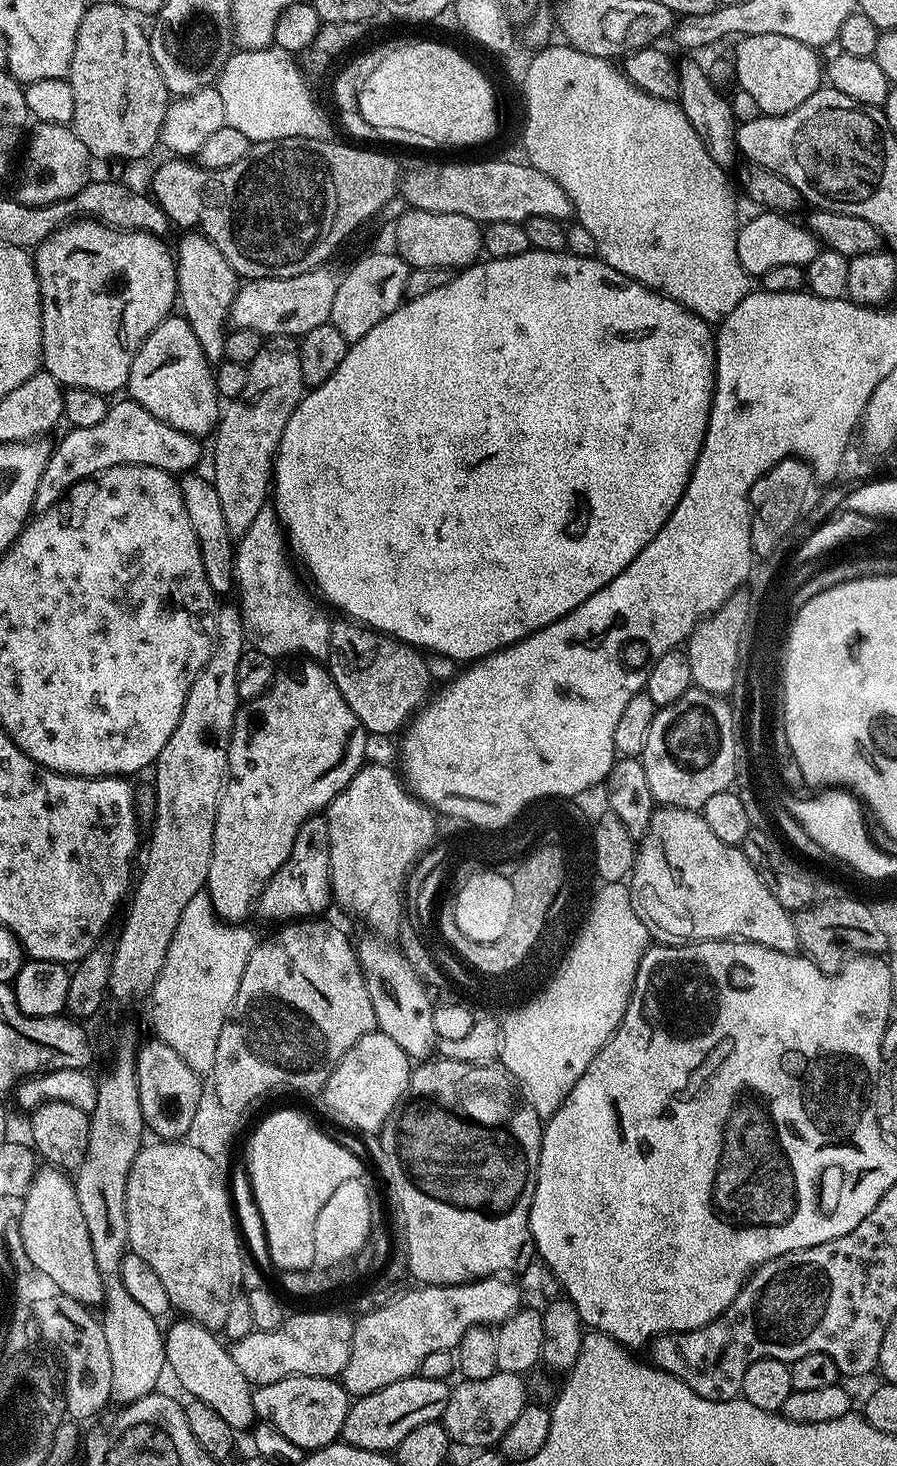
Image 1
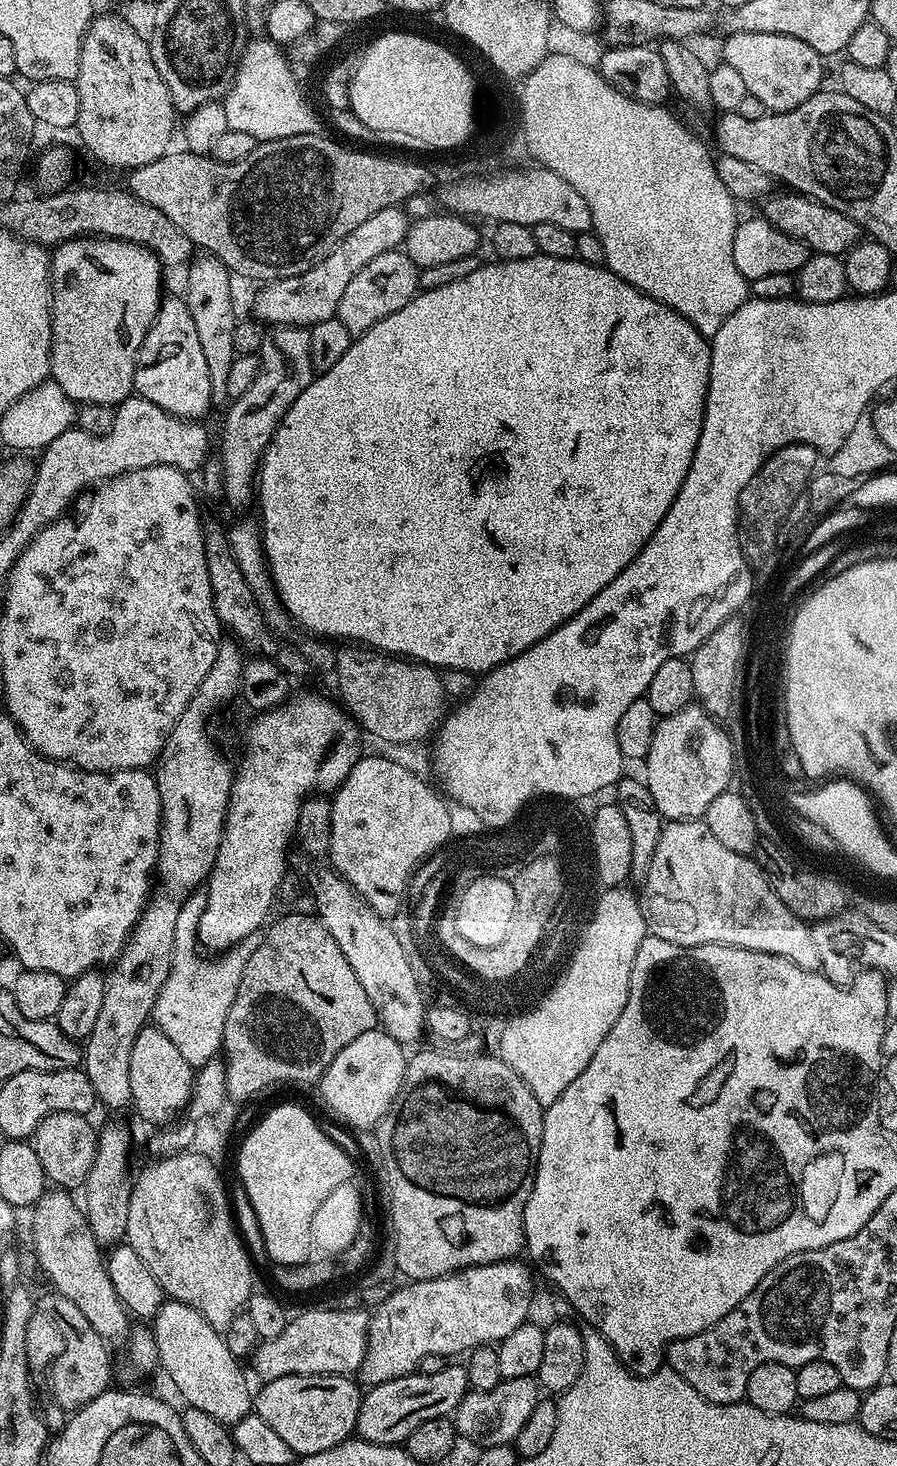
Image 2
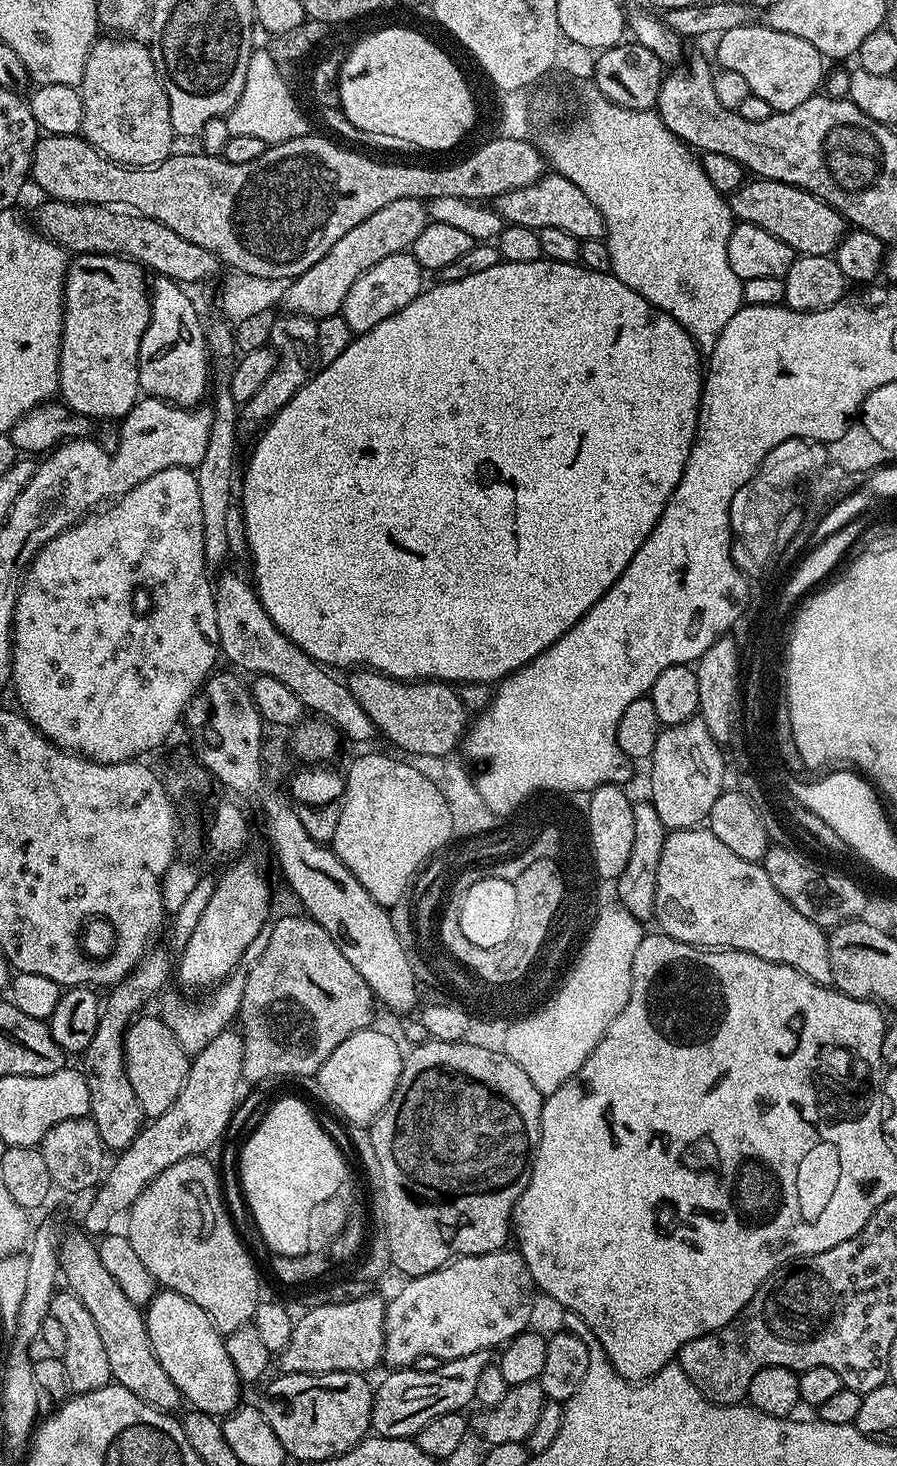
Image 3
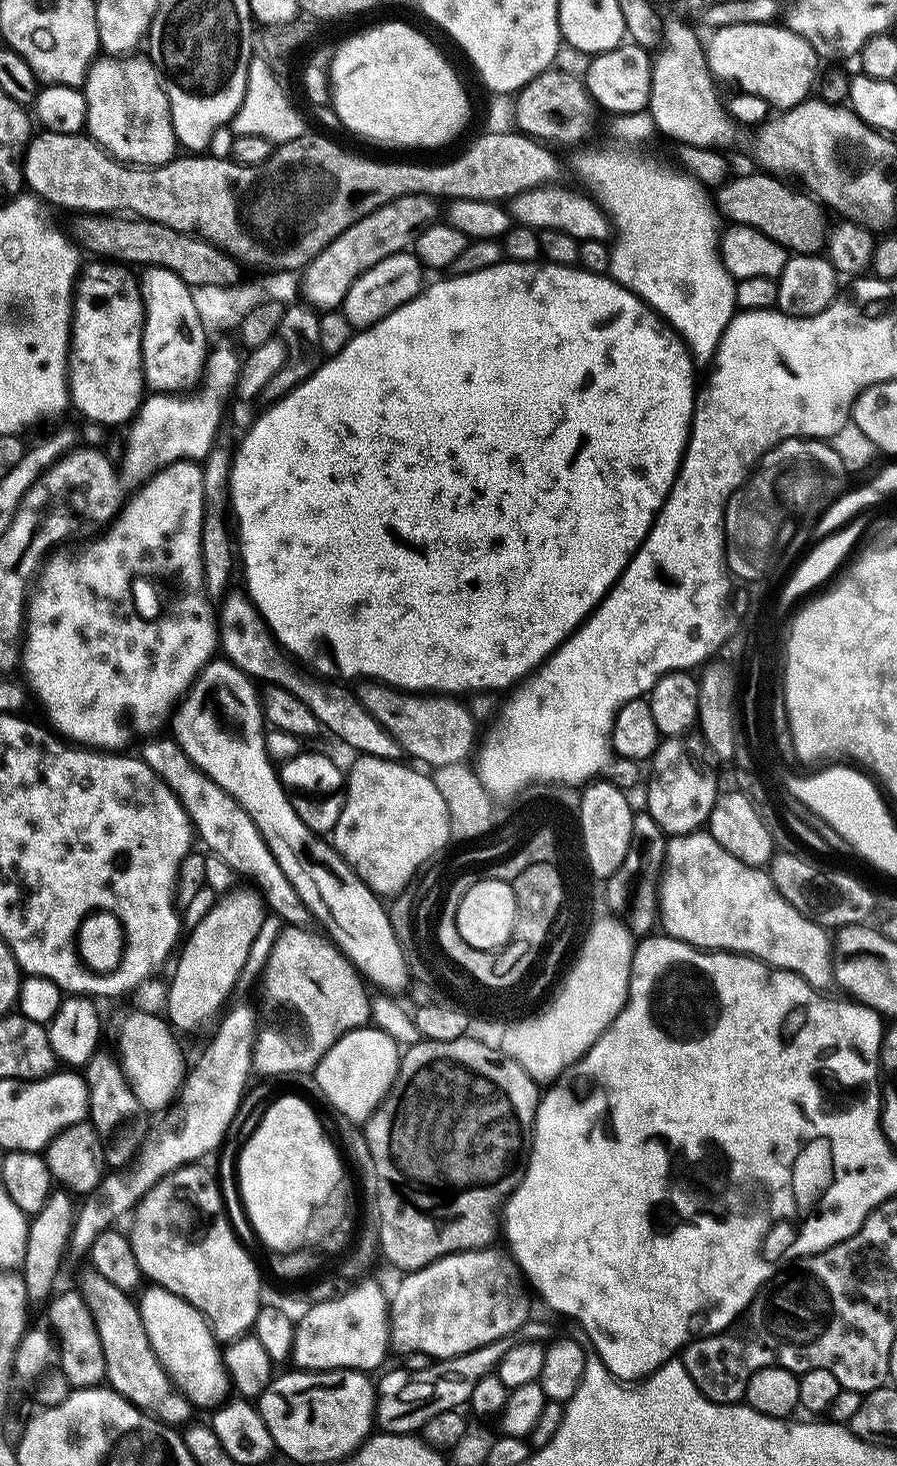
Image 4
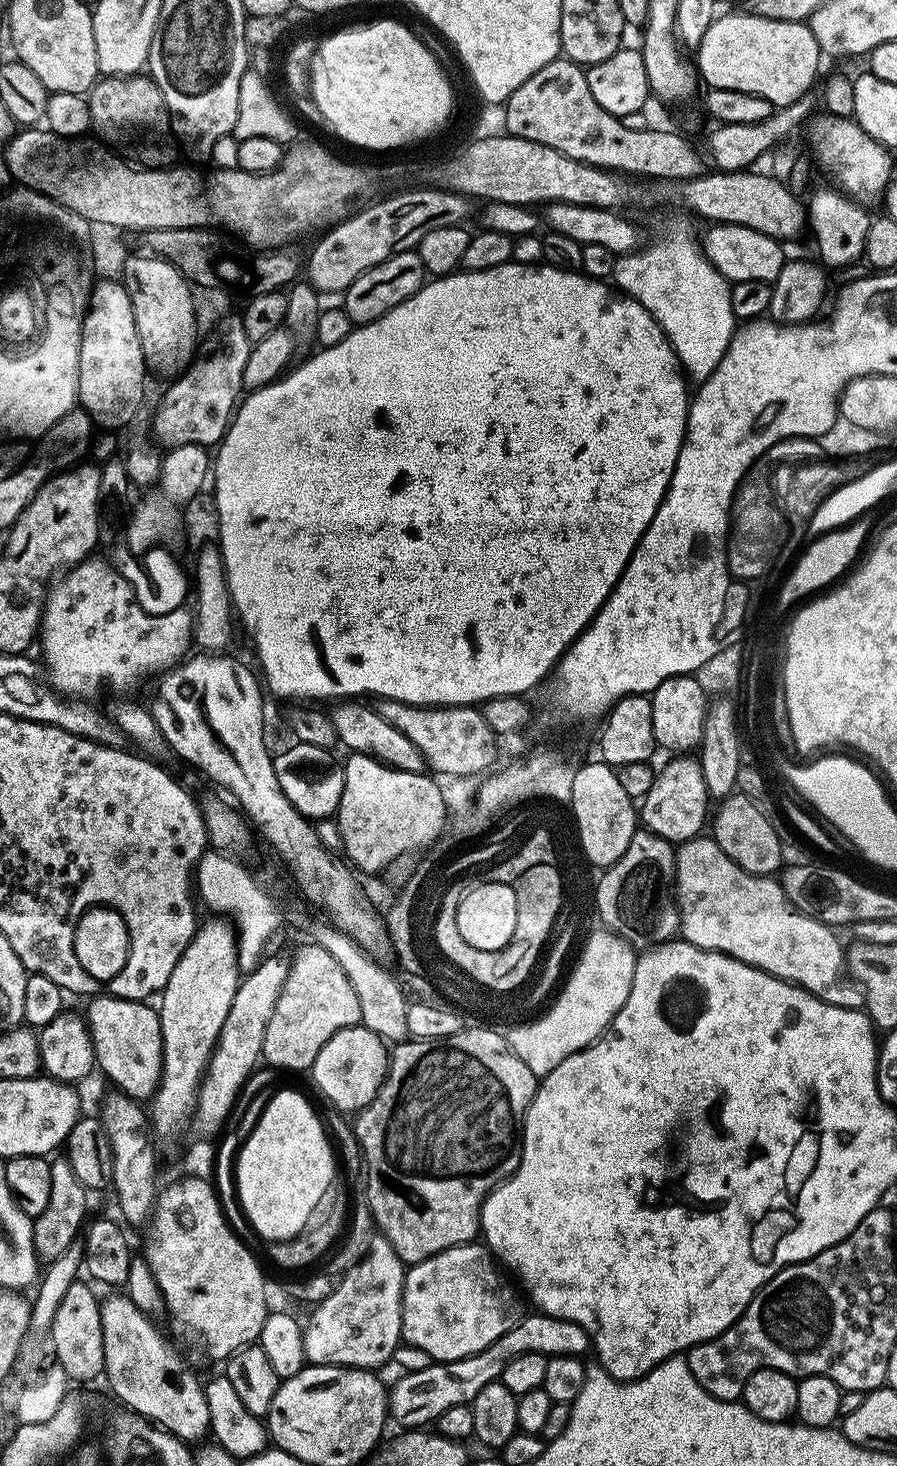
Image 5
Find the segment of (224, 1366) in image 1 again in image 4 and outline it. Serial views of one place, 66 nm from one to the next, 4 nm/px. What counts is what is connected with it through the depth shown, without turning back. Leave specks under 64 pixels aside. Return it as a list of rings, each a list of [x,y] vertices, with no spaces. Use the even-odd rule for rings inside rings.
[[[148,1286],[138,1296],[138,1307],[146,1334],[160,1353],[160,1359],[164,1361],[172,1383],[197,1405],[210,1403],[219,1394],[220,1387],[226,1384],[226,1373],[221,1349],[216,1337],[212,1335],[208,1321],[183,1303],[180,1297],[159,1286]]]

